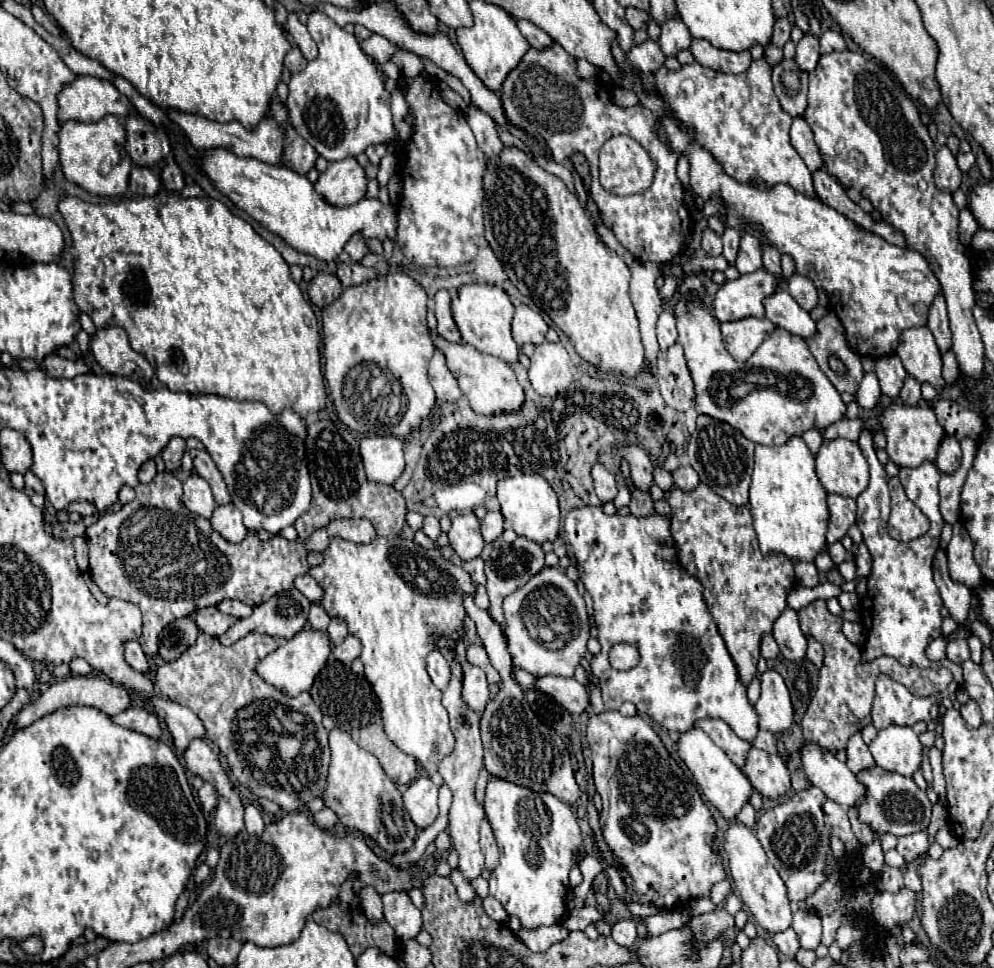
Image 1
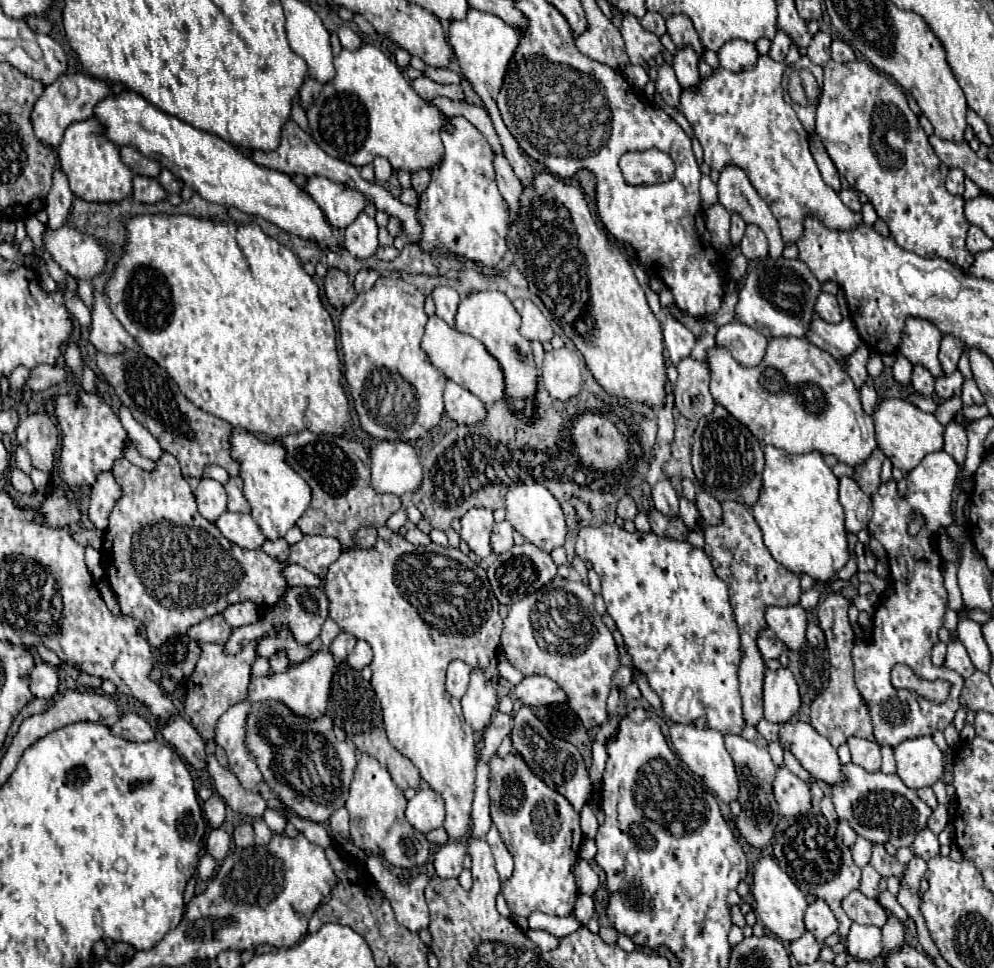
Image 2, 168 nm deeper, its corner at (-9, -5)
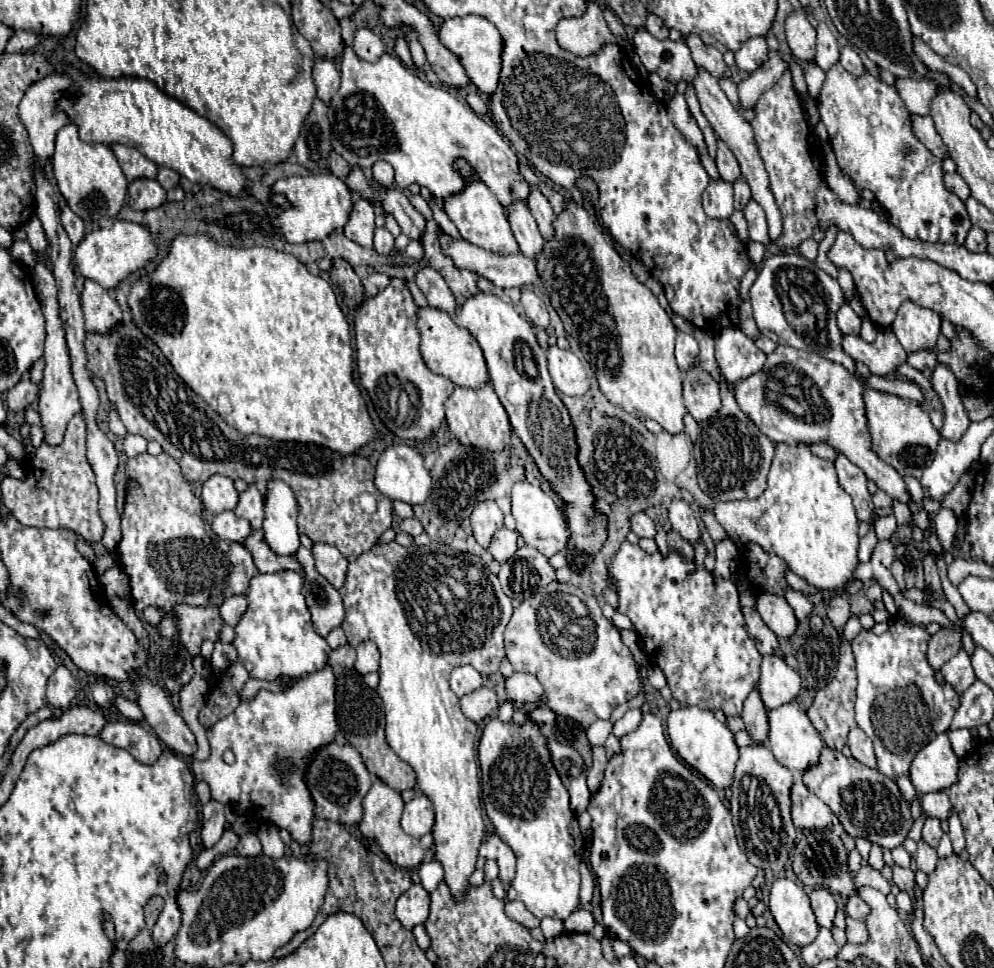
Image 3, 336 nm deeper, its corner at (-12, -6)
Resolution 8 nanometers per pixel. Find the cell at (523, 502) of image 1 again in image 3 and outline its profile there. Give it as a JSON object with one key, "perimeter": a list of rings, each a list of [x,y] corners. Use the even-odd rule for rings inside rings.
{"perimeter":[[[520,481],[512,487],[512,515],[516,519],[516,531],[524,537],[526,545],[538,549],[546,557],[552,557],[558,551],[564,551],[568,541],[566,523],[562,519],[562,513],[554,499],[546,495],[538,485],[532,485],[528,481]]]}

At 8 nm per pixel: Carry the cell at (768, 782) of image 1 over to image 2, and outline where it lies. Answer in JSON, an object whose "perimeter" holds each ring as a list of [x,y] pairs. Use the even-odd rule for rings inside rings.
{"perimeter":[[[785,766],[777,768],[777,776],[773,780],[773,794],[779,806],[779,812],[787,818],[805,814],[811,810],[811,792],[809,786],[791,774]]]}

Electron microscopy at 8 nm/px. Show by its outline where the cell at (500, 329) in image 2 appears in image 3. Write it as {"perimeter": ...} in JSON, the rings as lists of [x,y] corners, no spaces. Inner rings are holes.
{"perimeter":[[[480,291],[478,295],[466,299],[466,303],[458,309],[456,325],[468,329],[480,343],[490,383],[510,415],[514,433],[522,439],[542,477],[562,501],[562,517],[568,527],[566,559],[568,567],[574,573],[580,573],[584,561],[604,547],[608,537],[608,517],[594,507],[596,497],[578,463],[576,429],[566,405],[552,385],[552,377],[546,367],[546,351],[538,345],[536,335],[526,319],[510,303],[492,293]]]}

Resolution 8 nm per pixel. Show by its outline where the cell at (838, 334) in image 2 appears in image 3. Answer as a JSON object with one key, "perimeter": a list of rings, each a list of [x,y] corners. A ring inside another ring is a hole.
{"perimeter":[[[880,327],[874,343],[866,343],[862,337],[856,335],[846,335],[842,347],[854,361],[864,361],[868,369],[880,377],[892,375],[902,363],[906,363],[908,355],[900,341],[896,341],[892,327]]]}

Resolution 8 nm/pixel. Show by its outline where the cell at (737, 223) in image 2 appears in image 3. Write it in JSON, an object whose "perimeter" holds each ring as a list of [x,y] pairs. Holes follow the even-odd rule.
{"perimeter":[[[742,175],[742,177],[738,177],[734,181],[734,207],[736,209],[744,209],[748,201],[750,201],[750,187],[744,181],[744,175]]]}

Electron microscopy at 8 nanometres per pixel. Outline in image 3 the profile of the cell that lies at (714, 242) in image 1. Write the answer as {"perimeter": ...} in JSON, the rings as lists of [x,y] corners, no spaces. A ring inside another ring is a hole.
{"perimeter":[[[724,179],[710,181],[704,195],[702,195],[702,205],[708,217],[714,219],[728,219],[734,211],[732,205],[732,183]]]}

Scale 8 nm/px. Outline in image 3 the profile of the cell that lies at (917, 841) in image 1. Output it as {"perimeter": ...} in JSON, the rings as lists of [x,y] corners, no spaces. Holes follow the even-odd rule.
{"perimeter":[[[928,817],[924,821],[924,829],[922,829],[922,839],[926,843],[930,843],[932,847],[938,847],[938,841],[942,837],[942,829],[940,829],[940,819],[934,819],[934,817]]]}

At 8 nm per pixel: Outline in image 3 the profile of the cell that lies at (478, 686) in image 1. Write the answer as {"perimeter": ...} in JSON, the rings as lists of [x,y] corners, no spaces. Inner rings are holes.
{"perimeter":[[[480,687],[468,695],[464,695],[460,699],[460,705],[462,705],[462,713],[472,719],[474,723],[480,723],[484,721],[496,707],[496,693],[488,687]]]}

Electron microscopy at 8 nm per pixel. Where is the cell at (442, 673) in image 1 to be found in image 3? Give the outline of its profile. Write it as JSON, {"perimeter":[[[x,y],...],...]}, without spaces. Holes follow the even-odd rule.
{"perimeter":[[[460,665],[450,675],[450,687],[458,697],[462,697],[462,695],[472,693],[474,689],[482,687],[482,677],[472,665]]]}

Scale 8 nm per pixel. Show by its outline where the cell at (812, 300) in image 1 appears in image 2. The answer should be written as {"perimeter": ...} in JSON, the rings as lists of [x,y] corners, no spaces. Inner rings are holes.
{"perimeter":[[[821,292],[821,296],[817,296],[817,304],[815,304],[815,312],[827,320],[827,322],[841,322],[841,314],[839,314],[839,308],[837,308],[837,300],[835,296],[827,294],[827,292]]]}

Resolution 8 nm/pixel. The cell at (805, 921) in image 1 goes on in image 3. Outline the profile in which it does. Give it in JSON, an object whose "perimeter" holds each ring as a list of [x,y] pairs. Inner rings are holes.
{"perimeter":[[[814,889],[810,893],[810,901],[812,901],[812,909],[816,913],[818,925],[832,929],[832,921],[834,921],[834,915],[836,915],[834,895],[828,889]]]}

